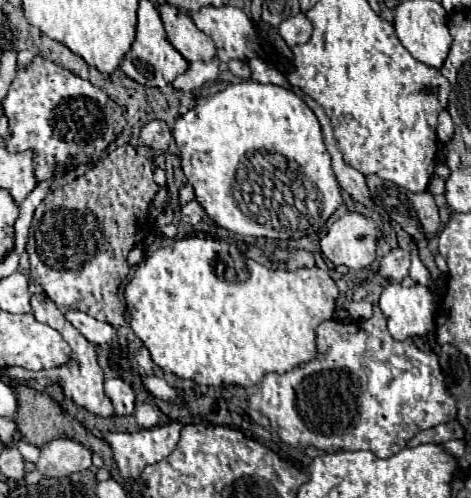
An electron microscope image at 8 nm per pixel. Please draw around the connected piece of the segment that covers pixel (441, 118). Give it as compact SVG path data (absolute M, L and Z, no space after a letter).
M442 110L438 114L438 128L436 128L436 134L440 140L450 140L450 136L454 136L454 124L452 124L452 118L446 110Z

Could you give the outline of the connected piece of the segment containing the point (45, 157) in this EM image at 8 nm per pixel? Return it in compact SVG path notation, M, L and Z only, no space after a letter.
M40 56L28 68L18 70L2 106L12 134L6 148L10 152L36 150L34 170L38 180L70 164L96 164L108 144L118 138L114 114L120 120L120 132L126 126L122 108L106 92Z

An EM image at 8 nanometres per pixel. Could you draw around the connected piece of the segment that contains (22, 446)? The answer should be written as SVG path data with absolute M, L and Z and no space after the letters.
M14 440L14 442L16 442L16 446L18 446L18 450L20 450L20 454L24 456L26 462L36 462L38 460L40 450L36 446L32 446L28 442L22 442L22 440Z

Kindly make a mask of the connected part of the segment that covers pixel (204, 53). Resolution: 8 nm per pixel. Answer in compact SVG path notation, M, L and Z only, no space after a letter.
M164 4L158 6L170 44L188 60L188 62L210 62L216 56L216 46L210 36L200 32L194 22L176 6Z

